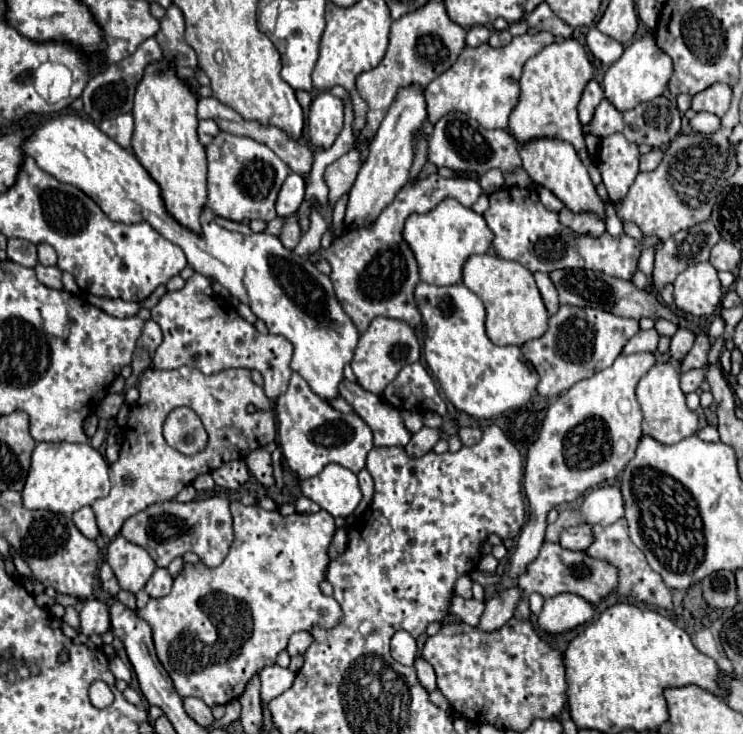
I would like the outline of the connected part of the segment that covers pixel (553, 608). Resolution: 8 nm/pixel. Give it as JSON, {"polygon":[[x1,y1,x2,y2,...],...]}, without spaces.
{"polygon":[[561,593,545,599,543,611,537,617,539,629,545,633,563,633,591,621,595,615,595,605,575,593]]}

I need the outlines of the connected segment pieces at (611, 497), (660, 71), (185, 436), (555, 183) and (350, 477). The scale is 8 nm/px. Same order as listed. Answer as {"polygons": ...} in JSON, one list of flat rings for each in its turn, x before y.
{"polygons":[[[605,485,589,491,579,507,585,523,589,525,611,525,623,517,623,495,619,485]],[[645,35,643,39,637,39,629,47,625,47,621,59,607,69,607,73,603,77,605,99,609,103,613,103,613,107,621,113,629,111,629,109,637,107,639,103,659,97,667,87,671,73,673,73,671,59,655,45,653,35]],[[177,407,167,415,163,437,183,455,195,455,207,447,207,431,191,407]],[[537,139,533,143,527,143,519,149,521,159,523,159,523,169,529,173,529,177,547,187,557,199,561,199,561,203,569,209,569,211,595,211,595,215,599,215,599,219,605,221,605,201,599,197,599,193,595,191,595,185,589,179,587,169,583,167,577,151,573,149,573,145,559,141,559,139]],[[329,463,311,479,301,479,301,495,315,501,333,517,349,517,361,501,357,475,343,465]]]}

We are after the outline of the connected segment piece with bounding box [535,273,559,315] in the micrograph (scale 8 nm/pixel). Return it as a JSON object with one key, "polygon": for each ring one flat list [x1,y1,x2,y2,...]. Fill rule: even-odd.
{"polygon":[[535,273,535,281,537,281,537,287,541,291,541,297,543,297,543,303,547,307,547,313,549,315,555,315,555,311,559,309,555,285,551,283,551,279,549,279,547,273]]}

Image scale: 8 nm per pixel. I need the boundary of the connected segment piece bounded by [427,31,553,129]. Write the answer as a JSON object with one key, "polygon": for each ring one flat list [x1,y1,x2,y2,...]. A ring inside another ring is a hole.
{"polygon":[[551,33,519,35,505,47,483,43,475,49,463,49,459,59,427,87,429,121,437,123,449,111,461,111,477,119,485,129,507,129,507,117,519,99,519,77,527,59,537,55,545,45,553,43]]}

